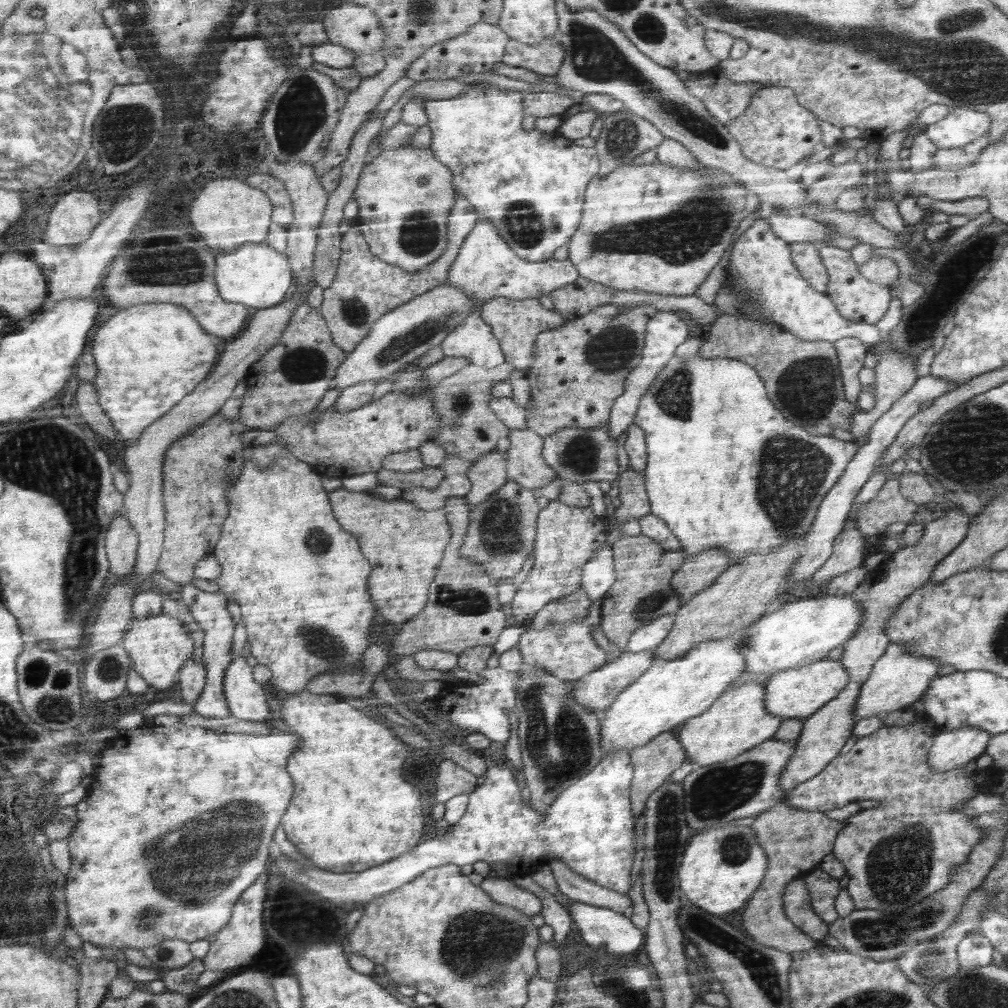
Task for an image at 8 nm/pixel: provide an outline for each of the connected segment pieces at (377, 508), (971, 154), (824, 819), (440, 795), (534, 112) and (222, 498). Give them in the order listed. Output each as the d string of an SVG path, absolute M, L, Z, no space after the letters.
M343 487L332 491L330 495L334 515L339 524L355 535L359 547L364 548L363 555L368 556L372 564L376 564L376 572L372 572L372 600L376 600L380 616L387 625L404 624L418 617L427 608L428 587L436 576L436 570L446 554L446 549L450 547L451 527L445 510L442 508L424 512L414 502L403 497L382 500L372 491L352 492Z
M990 132L988 135L977 139L975 143L968 144L967 147L958 149L949 149L948 151L939 149L931 159L934 169L946 171L958 171L974 165L979 157L989 145L992 138Z
M786 802L776 804L770 811L756 816L754 829L759 843L767 851L768 868L759 889L747 901L742 910L740 926L757 943L778 949L782 952L800 952L819 946L821 942L800 931L783 910L783 888L794 879L803 878L819 868L823 858L833 852L838 832L848 824L848 819L832 820L826 814L806 812L792 808Z
M452 760L442 761L437 769L433 804L445 803L450 797L472 792L476 787L478 777L472 772L462 768Z
M527 92L523 97L524 114L536 118L563 116L576 104L576 100L569 95L553 92Z
M220 412L205 426L174 442L164 464L164 494L168 509L167 537L159 571L180 585L196 578L198 563L215 554L225 522L232 512L228 492L244 472L242 433L248 431L242 418L229 422Z

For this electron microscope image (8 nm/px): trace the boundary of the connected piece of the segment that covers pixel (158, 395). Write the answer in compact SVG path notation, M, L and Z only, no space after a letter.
M142 304L110 316L108 322L102 320L93 341L93 353L99 366L99 375L93 383L97 386L101 405L115 423L120 438L137 442L147 428L163 419L208 380L220 356L220 344L216 340L218 335L210 334L195 313L181 304Z

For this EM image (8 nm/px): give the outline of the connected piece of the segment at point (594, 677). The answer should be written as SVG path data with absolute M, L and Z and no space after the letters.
M655 650L644 651L640 653L630 653L625 651L619 658L607 661L603 667L596 668L595 672L584 676L573 682L573 691L570 695L584 707L602 714L613 702L617 700L618 694L625 690L630 684L633 684L644 672L649 671L652 664L657 662Z

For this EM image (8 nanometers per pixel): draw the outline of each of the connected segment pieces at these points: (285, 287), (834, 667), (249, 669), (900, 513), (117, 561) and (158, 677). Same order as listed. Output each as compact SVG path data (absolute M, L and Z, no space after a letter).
M246 243L220 258L216 278L220 280L220 294L233 303L242 303L254 309L268 308L284 300L292 286L291 263L285 253L278 252L271 245Z
M824 657L814 664L783 670L771 676L767 684L767 710L784 719L804 719L830 703L850 683L851 676L842 661Z
M239 656L227 670L226 692L232 715L248 722L268 722L268 704L263 685L255 682L253 666Z
M898 479L886 481L866 506L852 514L864 539L862 552L872 554L879 551L888 525L896 521L912 523L917 508L916 503L900 494Z
M118 514L111 531L108 532L107 552L111 560L111 572L119 582L125 582L135 574L136 564L139 563L140 544L140 534L127 514Z
M168 614L132 622L122 642L130 657L135 661L134 668L153 689L165 691L179 682L179 675L183 672L184 664L192 659L196 652L192 629L184 625L179 618L168 616Z

